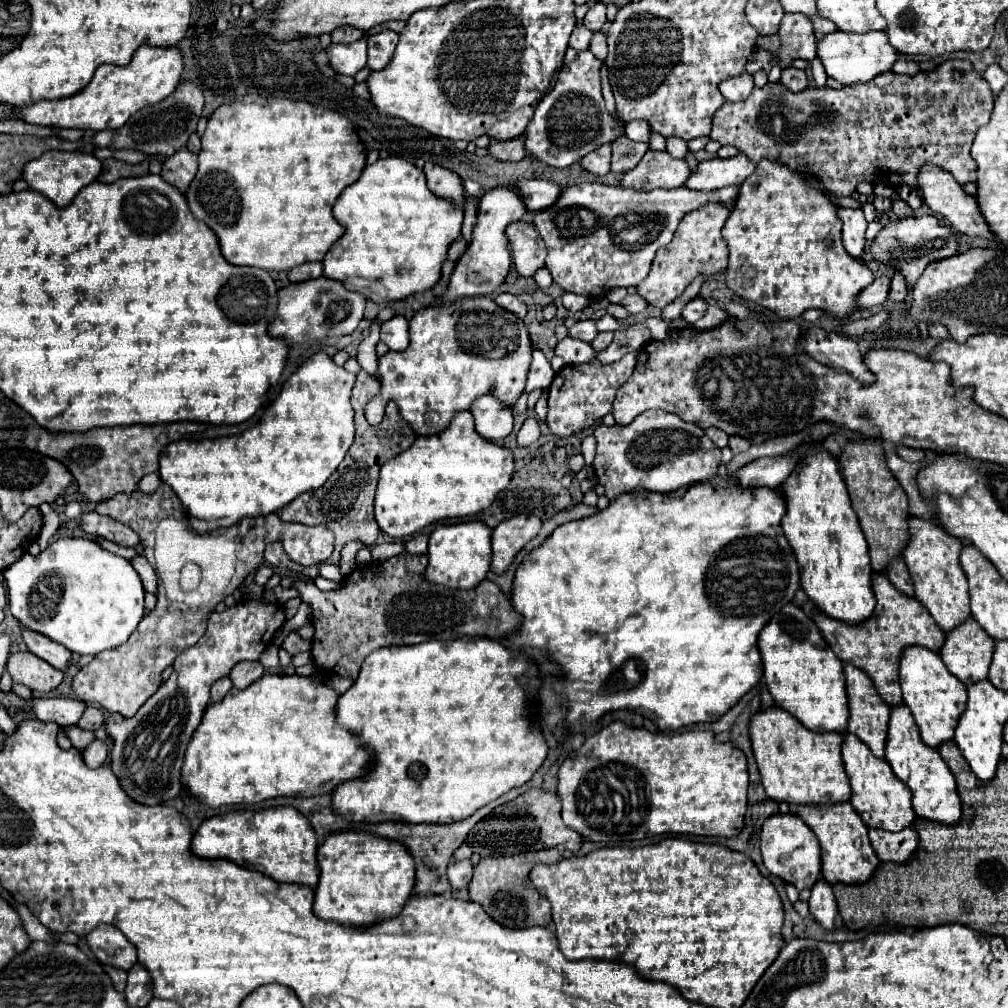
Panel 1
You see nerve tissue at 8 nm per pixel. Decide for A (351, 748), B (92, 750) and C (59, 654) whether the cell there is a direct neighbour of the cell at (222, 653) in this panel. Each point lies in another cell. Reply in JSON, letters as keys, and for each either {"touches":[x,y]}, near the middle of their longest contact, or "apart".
{"A":{"touches":[190,742]},"B":{"touches":[108,752]},"C":"apart"}

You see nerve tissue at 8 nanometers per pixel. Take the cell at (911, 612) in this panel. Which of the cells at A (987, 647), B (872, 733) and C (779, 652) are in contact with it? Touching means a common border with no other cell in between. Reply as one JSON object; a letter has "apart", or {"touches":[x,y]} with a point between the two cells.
{"A":{"touches":[943,642]},"B":{"touches":[871,681]},"C":{"touches":[827,642]}}

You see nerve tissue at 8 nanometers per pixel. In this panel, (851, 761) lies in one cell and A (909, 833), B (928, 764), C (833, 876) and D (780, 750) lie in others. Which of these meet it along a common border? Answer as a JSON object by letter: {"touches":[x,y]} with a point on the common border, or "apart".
{"A":{"touches":[891,831]},"B":{"touches":[903,783]},"C":{"touches":[859,814]},"D":{"touches":[844,768]}}

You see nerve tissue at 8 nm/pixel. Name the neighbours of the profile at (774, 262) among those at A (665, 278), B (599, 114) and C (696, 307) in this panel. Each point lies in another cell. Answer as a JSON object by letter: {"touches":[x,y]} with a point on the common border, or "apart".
{"A":{"touches":[725,240]},"B":"apart","C":"apart"}

